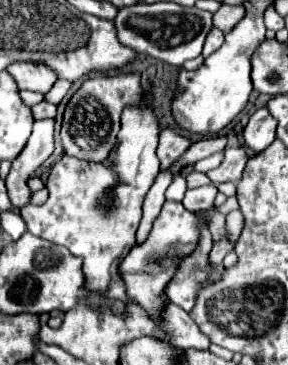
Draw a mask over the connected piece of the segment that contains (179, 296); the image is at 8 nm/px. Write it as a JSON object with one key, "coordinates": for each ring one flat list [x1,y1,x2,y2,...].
{"coordinates":[[201,224,201,242,197,244,197,250,193,254,189,254,189,258,181,258,177,272,173,276,173,280,169,280,169,284,165,286,165,296,169,302,181,306,185,312,189,312,195,304,195,296,201,290,201,284,209,278,209,250,213,244,211,232,207,224]]}

